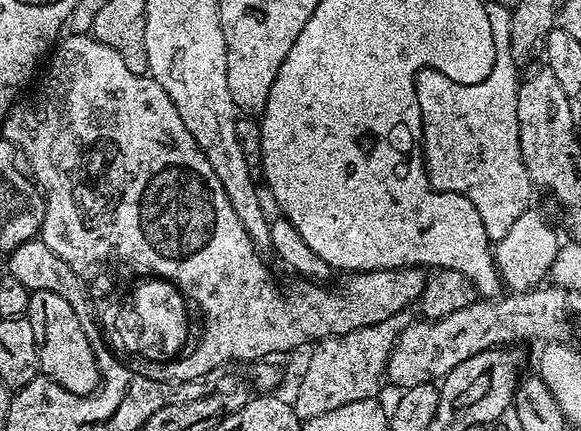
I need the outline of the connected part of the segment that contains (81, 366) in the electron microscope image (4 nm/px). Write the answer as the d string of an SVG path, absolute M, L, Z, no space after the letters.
M34 291L26 317L33 326L40 371L69 392L94 395L101 385L99 365L89 344L89 336L85 336L85 328L81 328L81 320L77 320L69 300L61 300L57 292Z

